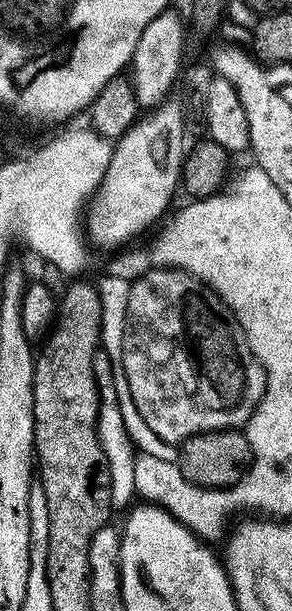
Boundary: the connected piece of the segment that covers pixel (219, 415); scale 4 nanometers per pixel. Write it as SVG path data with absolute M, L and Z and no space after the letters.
M154 267L131 285L129 298L127 299L127 314L123 317L121 374L127 379L129 394L133 398L133 406L137 406L137 414L141 414L145 426L149 426L149 430L153 430L153 434L157 439L176 446L182 444L189 437L202 432L226 432L242 429L251 416L252 410L259 404L259 399L264 388L266 388L266 376L263 368L247 347L243 333L241 333L239 325L236 324L235 317L231 315L230 309L206 284L187 271L176 270L174 267Z

